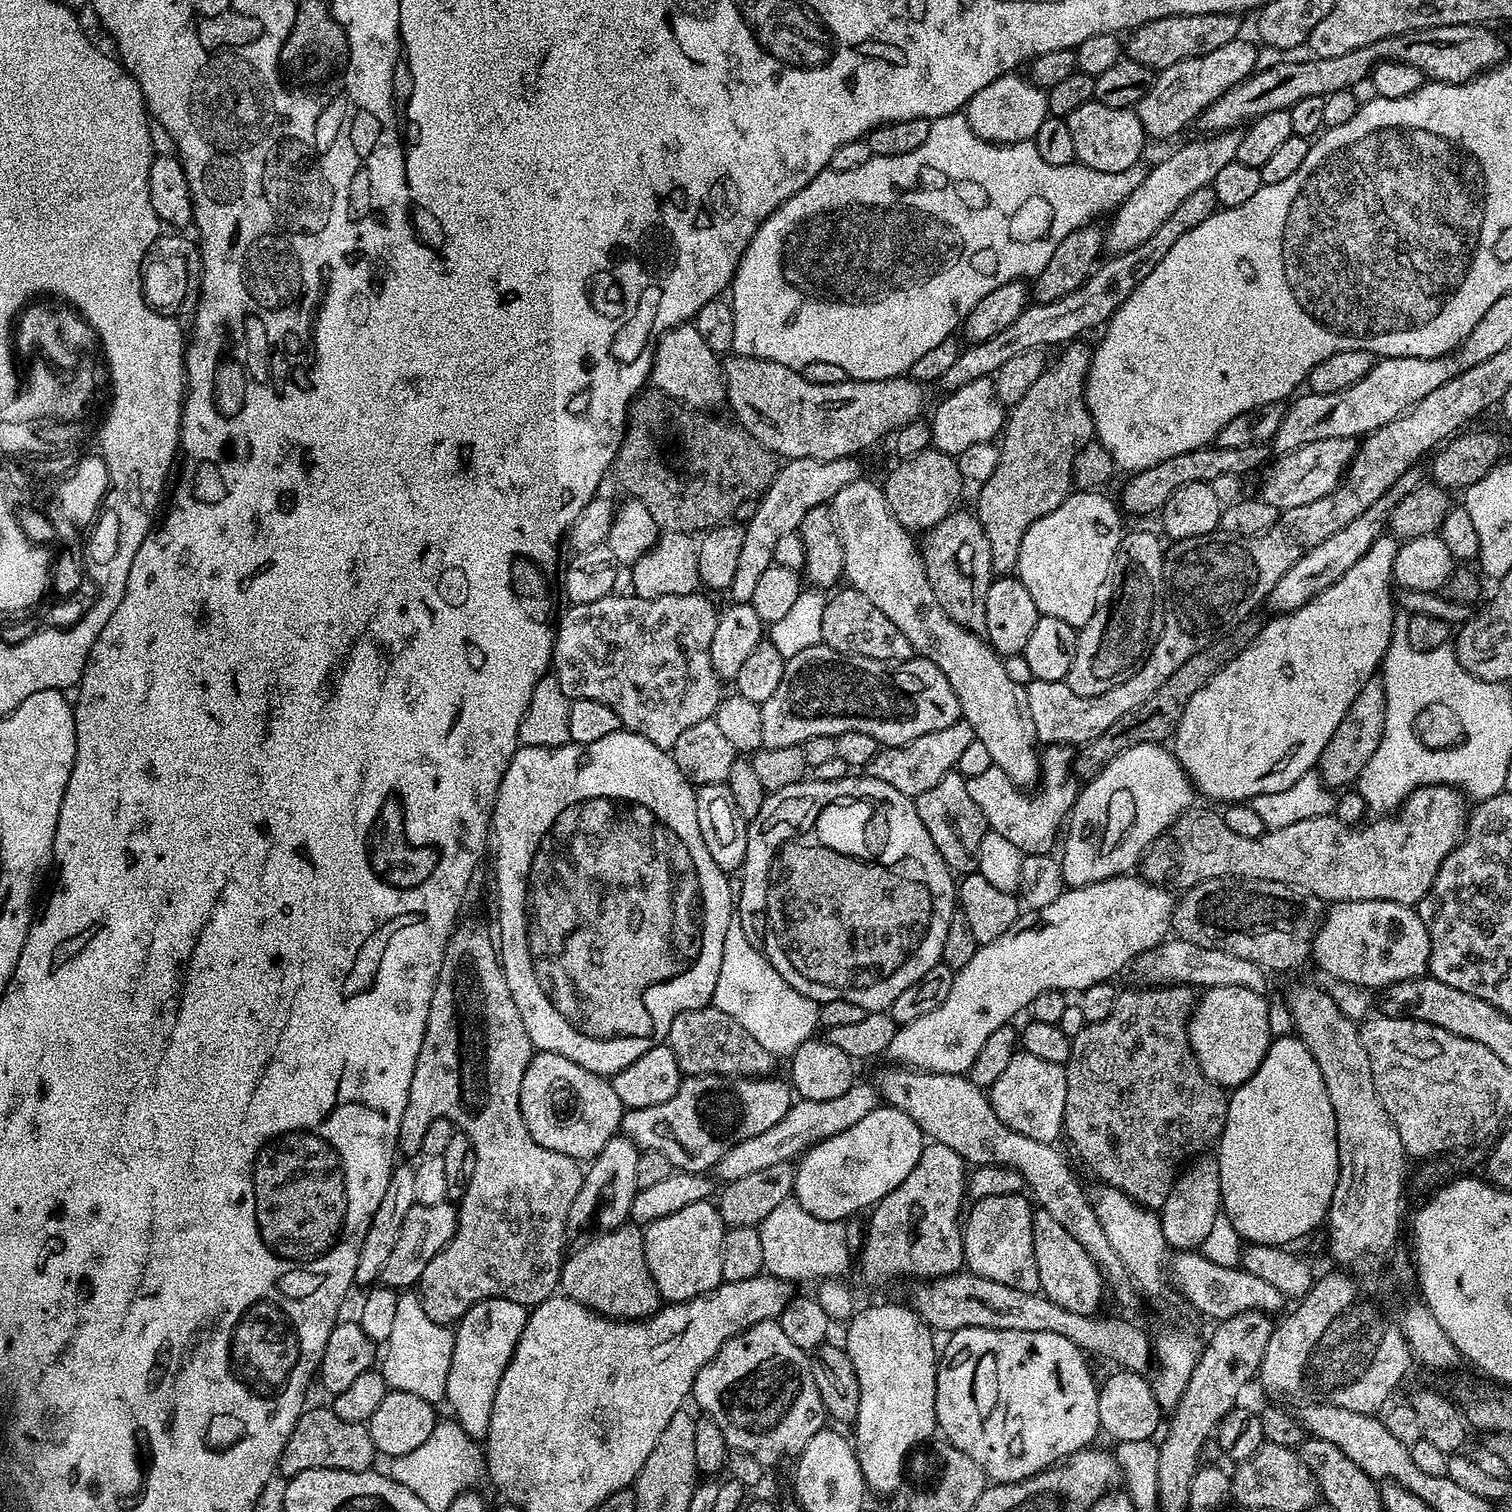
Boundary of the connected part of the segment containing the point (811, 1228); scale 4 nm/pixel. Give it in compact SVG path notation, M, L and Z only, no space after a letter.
M794 1198L783 1200L771 1214L758 1225L762 1238L762 1262L764 1272L769 1276L777 1276L780 1280L814 1280L821 1282L829 1278L844 1278L848 1267L853 1267L854 1252L847 1244L847 1230L841 1221L814 1218L810 1210L802 1210L802 1206Z

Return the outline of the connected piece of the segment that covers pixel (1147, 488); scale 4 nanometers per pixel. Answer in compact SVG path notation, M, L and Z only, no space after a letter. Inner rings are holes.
M1209 446L1190 450L1186 454L1178 454L1174 458L1166 458L1166 462L1158 462L1158 466L1150 466L1141 472L1133 472L1127 477L1124 489L1118 495L1118 504L1125 513L1133 512L1136 516L1159 513L1164 503L1178 490L1178 486L1186 486L1190 482L1212 484L1223 476L1240 476L1243 472L1252 472L1264 460L1264 452L1260 446L1245 446L1238 450Z

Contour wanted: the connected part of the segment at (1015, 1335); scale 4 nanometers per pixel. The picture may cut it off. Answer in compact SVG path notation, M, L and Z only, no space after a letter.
M959 1328L947 1337L948 1345L943 1345L936 1366L936 1423L939 1431L944 1431L943 1439L962 1450L962 1454L970 1454L978 1466L982 1466L985 1477L998 1484L1013 1484L1019 1480L1030 1478L1034 1474L1044 1472L1053 1464L1067 1460L1070 1454L1089 1447L1092 1440L1100 1432L1098 1422L1098 1380L1092 1377L1088 1369L1085 1353L1078 1346L1059 1334L1026 1333L1018 1330L998 1330L997 1328Z

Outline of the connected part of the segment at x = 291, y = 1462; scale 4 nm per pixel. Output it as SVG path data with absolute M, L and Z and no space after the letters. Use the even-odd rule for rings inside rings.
M309 1407L298 1418L290 1438L280 1455L279 1475L291 1478L302 1470L338 1470L339 1472L366 1472L378 1460L378 1453L367 1427L360 1422L348 1422L338 1418L331 1407Z

